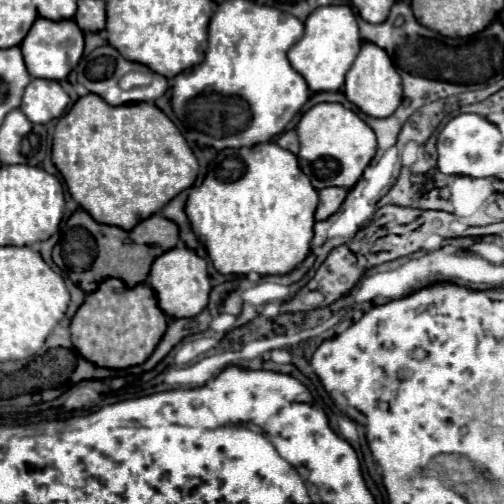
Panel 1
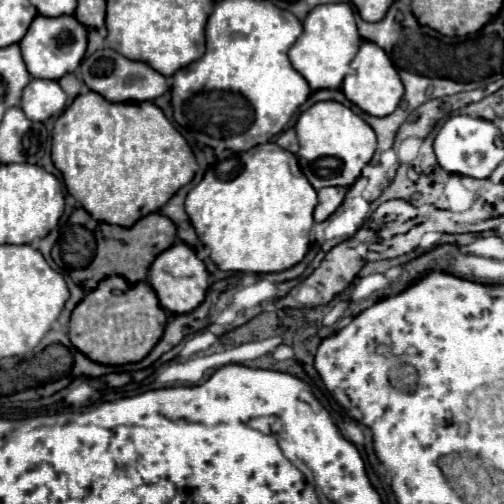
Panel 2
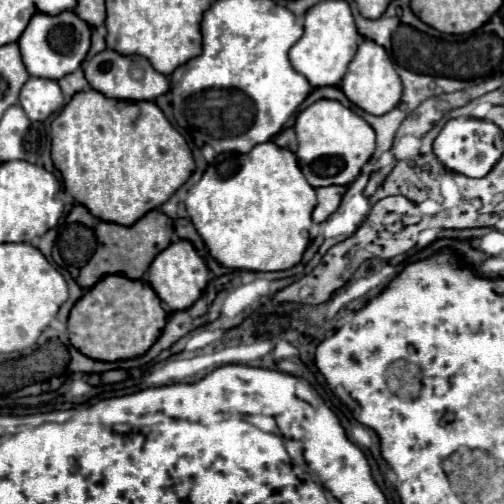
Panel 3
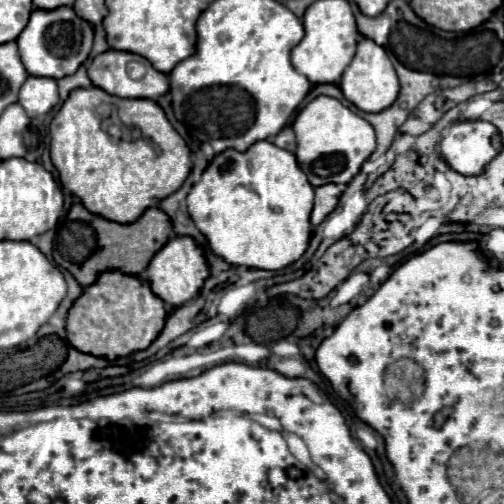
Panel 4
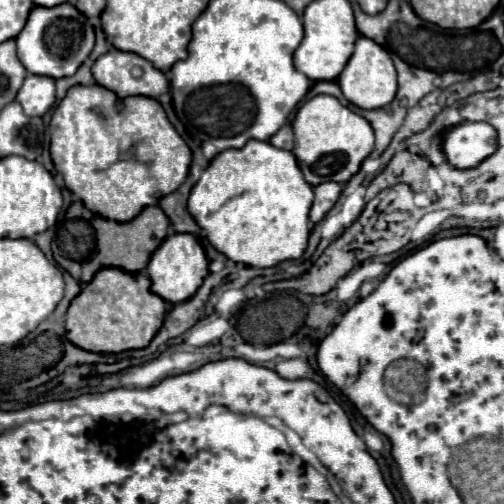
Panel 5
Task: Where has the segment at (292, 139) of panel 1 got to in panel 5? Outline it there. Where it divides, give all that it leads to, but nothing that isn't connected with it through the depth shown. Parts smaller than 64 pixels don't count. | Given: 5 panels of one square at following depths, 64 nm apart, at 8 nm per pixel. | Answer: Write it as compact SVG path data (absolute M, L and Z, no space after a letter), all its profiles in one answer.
M284 124L284 126L270 138L270 144L276 146L276 148L282 148L282 150L292 150L292 128L290 128L290 124Z

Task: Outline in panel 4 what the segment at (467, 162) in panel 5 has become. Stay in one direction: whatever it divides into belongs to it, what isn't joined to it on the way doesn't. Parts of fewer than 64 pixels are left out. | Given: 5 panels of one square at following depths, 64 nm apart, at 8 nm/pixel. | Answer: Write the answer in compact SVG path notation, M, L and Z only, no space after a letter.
M484 120L454 122L440 142L440 156L460 174L480 174L484 166L500 152L498 130Z

